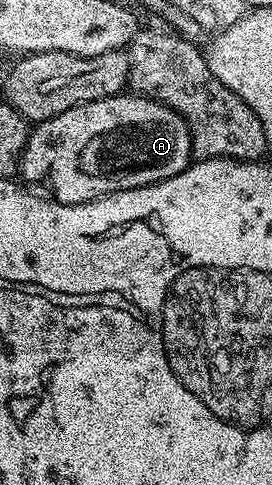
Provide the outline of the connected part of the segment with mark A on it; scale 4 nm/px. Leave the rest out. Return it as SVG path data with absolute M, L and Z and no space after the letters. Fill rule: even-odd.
M123 93L64 109L64 113L37 124L22 150L20 175L27 184L43 183L45 190L60 203L87 203L113 191L127 191L170 179L190 166L193 150L190 127L184 116L147 95Z

